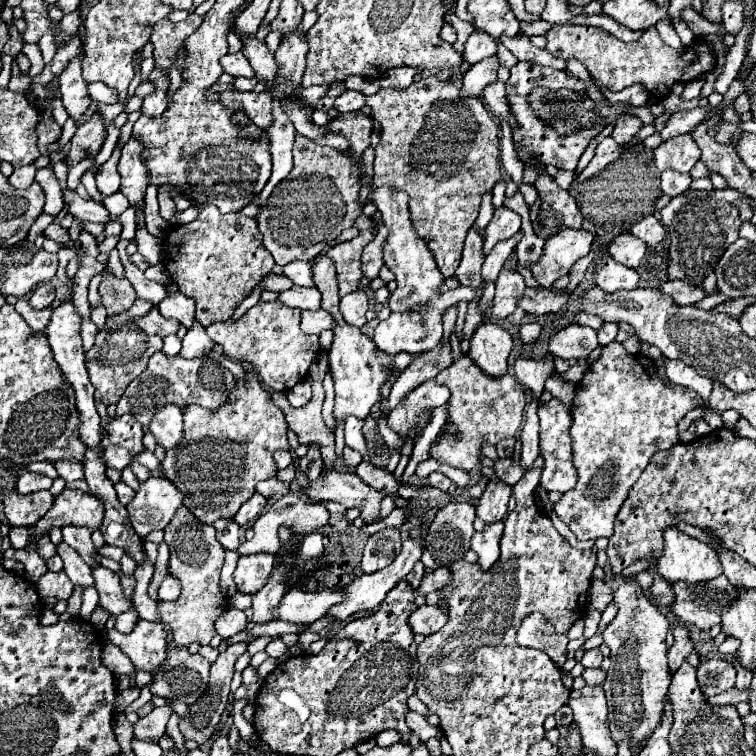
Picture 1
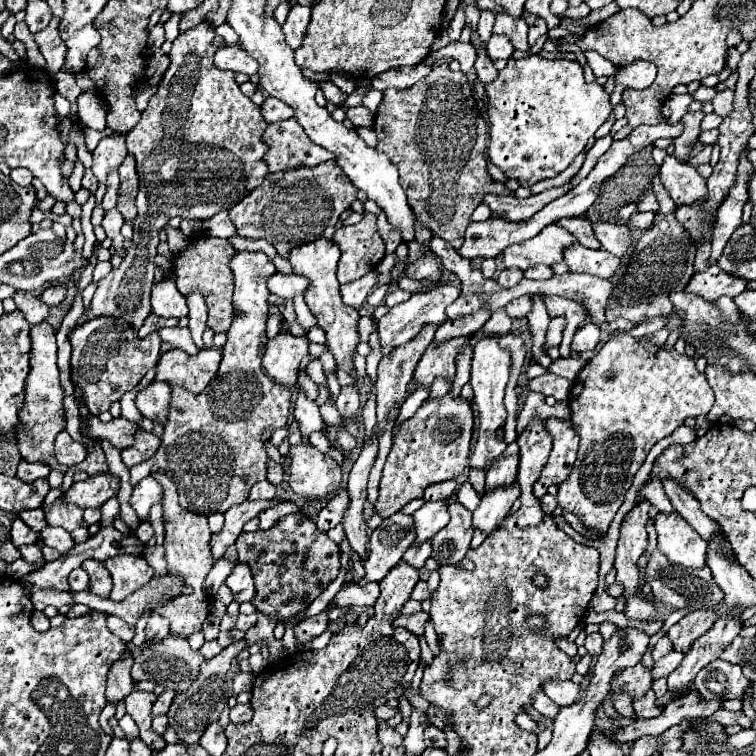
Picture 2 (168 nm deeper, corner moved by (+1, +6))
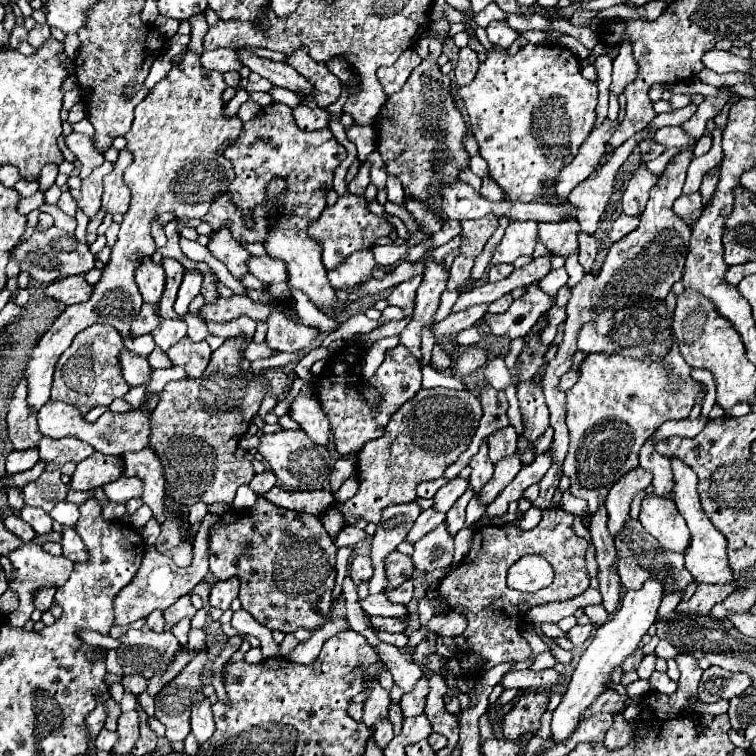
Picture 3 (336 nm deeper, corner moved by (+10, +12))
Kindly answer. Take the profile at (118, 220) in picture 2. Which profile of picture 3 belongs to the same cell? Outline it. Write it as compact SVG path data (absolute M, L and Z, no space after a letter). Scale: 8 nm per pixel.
M104 162L102 166L94 168L88 178L82 180L80 188L80 198L78 198L78 208L88 216L94 218L96 212L100 210L100 196L102 196L102 178L110 174L110 168L114 168L112 162Z

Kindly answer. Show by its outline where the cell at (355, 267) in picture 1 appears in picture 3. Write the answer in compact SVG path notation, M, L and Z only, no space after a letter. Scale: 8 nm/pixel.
M348 192L344 196L340 196L334 206L328 206L320 214L318 220L310 222L310 228L308 228L310 238L316 240L322 248L322 262L324 262L326 270L336 268L356 250L372 248L378 238L388 236L392 230L394 230L394 226L384 216L376 216L368 210L364 196L356 196L356 194L348 194Z

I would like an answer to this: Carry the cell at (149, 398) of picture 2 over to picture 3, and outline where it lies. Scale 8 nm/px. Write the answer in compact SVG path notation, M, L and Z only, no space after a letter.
M126 348L118 356L120 356L118 360L120 360L122 374L130 386L146 386L150 382L152 370L150 370L150 364L146 358L142 358Z

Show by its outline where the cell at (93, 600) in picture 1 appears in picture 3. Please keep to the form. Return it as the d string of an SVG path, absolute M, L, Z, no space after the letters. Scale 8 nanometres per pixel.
M34 542L22 544L22 548L10 552L8 558L10 558L12 566L14 566L14 572L12 572L12 578L8 582L8 588L18 596L18 602L20 602L18 610L8 616L8 624L14 626L14 628L24 628L24 624L30 620L30 614L32 614L32 592L38 592L40 586L60 588L62 584L66 584L68 576L72 574L74 564L68 558L64 558L64 556L52 556L52 554L44 552Z

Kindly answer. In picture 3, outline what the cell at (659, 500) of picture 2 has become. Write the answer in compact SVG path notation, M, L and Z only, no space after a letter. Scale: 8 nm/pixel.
M698 416L698 418L686 418L686 420L672 420L662 424L662 428L658 428L658 432L654 434L654 440L662 440L662 438L670 438L670 436L684 436L684 438L692 438L696 436L704 426L706 426L706 418Z

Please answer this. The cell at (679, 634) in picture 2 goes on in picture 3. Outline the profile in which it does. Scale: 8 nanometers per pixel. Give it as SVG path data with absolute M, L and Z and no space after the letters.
M734 580L734 584L700 584L690 600L684 600L678 604L678 610L708 614L710 608L714 608L714 604L722 602L736 588L738 588L736 580Z

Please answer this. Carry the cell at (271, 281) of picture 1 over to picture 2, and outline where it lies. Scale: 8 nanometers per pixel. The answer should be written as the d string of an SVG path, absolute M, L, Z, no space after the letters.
M237 252L231 260L235 276L235 322L227 332L223 360L217 378L201 392L189 394L181 386L171 392L171 410L161 438L161 446L153 458L130 469L130 482L136 486L151 473L155 464L175 482L179 504L195 514L225 512L227 508L247 500L255 482L265 480L269 456L265 452L263 430L283 428L289 418L291 390L277 386L261 368L261 354L267 342L265 322L269 296L267 278L277 268L263 252Z

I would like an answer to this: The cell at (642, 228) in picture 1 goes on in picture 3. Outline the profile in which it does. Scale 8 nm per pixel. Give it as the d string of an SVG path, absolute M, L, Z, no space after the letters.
M622 214L622 216L618 216L618 218L614 220L614 224L612 224L608 236L610 236L612 242L618 242L618 240L624 238L626 234L630 234L634 228L638 228L638 224L640 224L640 218L636 218L636 216L628 216L628 214Z

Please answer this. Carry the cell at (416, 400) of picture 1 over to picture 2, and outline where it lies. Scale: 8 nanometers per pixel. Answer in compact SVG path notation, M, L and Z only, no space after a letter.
M455 338L441 346L429 344L413 374L415 388L429 388L437 378L453 380L455 378L455 356L463 344L465 344L465 338Z

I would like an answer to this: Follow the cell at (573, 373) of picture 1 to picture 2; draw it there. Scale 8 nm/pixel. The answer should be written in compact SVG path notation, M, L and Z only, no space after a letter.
M535 294L535 300L533 300L533 308L531 308L531 314L527 314L527 320L529 320L529 326L531 326L531 332L533 332L533 358L549 368L551 366L551 358L549 354L543 352L543 342L545 342L545 332L547 332L547 326L549 326L549 314L545 310L545 304L541 300L541 294Z

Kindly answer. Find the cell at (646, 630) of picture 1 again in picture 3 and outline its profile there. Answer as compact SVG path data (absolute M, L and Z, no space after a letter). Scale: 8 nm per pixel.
M642 466L634 468L634 472L628 472L610 488L606 498L606 510L608 510L608 530L610 534L616 534L622 530L624 522L628 520L628 510L632 496L640 490L644 490L652 482L650 472L646 472Z

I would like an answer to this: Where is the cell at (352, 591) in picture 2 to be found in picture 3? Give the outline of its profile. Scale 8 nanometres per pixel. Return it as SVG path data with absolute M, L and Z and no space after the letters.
M384 592L376 596L368 596L366 600L360 600L360 606L370 614L370 616L388 616L388 618L408 618L410 610L402 604L390 602Z

